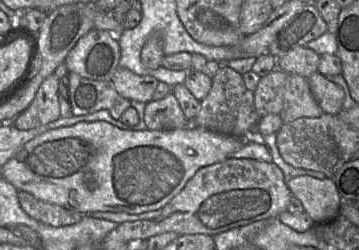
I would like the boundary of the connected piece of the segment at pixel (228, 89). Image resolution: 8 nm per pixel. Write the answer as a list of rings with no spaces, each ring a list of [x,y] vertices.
[[[221,65],[211,79],[211,89],[200,101],[194,125],[219,134],[238,137],[252,135],[256,138],[255,128],[260,115],[255,108],[254,94],[245,86],[242,75],[227,65]]]

